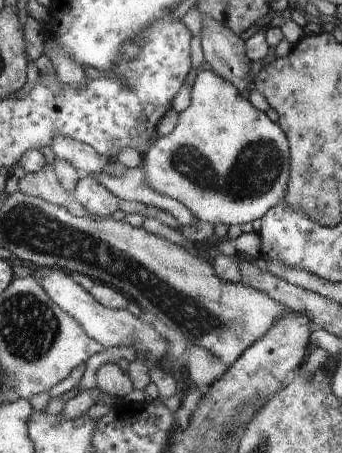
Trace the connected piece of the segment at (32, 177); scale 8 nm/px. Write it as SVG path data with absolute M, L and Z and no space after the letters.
M45 164L41 171L27 172L25 177L19 179L18 191L64 208L73 198L58 180L54 167L49 164Z

